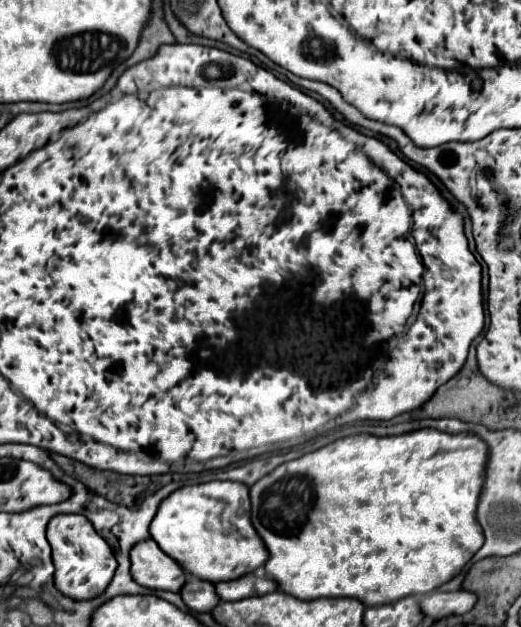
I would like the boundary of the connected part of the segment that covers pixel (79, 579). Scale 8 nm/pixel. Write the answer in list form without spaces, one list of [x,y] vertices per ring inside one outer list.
[[[61,513],[55,515],[47,525],[47,541],[52,549],[52,560],[55,566],[54,585],[73,599],[93,599],[105,591],[117,561],[109,545],[97,535],[89,519],[79,513]]]

